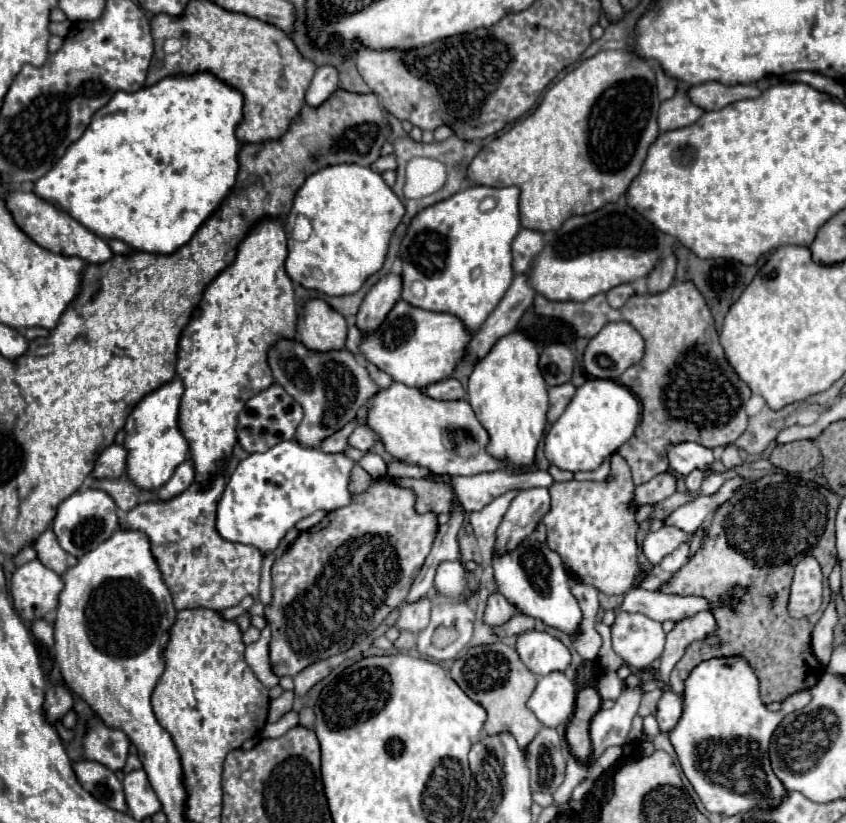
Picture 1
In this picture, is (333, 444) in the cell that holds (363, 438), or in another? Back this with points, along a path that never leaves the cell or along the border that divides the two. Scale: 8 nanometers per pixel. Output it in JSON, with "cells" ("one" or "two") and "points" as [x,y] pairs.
{"cells":"two","points":[[350,448],[348,442],[349,435],[351,435],[351,433],[359,425],[364,425]]}

